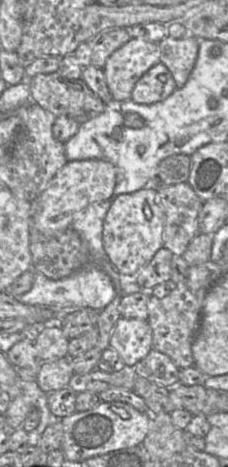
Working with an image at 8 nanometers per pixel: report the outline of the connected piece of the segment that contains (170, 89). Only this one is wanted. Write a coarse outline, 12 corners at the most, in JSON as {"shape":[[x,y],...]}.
{"shape":[[159,62],[136,82],[130,100],[145,104],[177,88]]}

